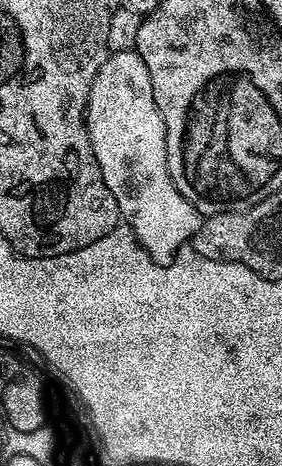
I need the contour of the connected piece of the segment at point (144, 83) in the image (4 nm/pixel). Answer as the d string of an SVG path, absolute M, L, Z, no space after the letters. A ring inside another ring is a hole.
M136 50L110 53L103 61L99 73L95 73L95 81L85 106L85 127L89 131L99 173L103 173L103 181L107 181L107 189L111 189L111 197L115 197L121 210L121 219L135 233L142 252L155 263L164 265L173 262L201 227L203 216L195 209L195 205L191 205L191 201L187 201L187 197L183 197L183 193L179 193L175 181L171 181L171 173L167 169L163 117L155 105L151 73L147 73L147 65L143 65Z

